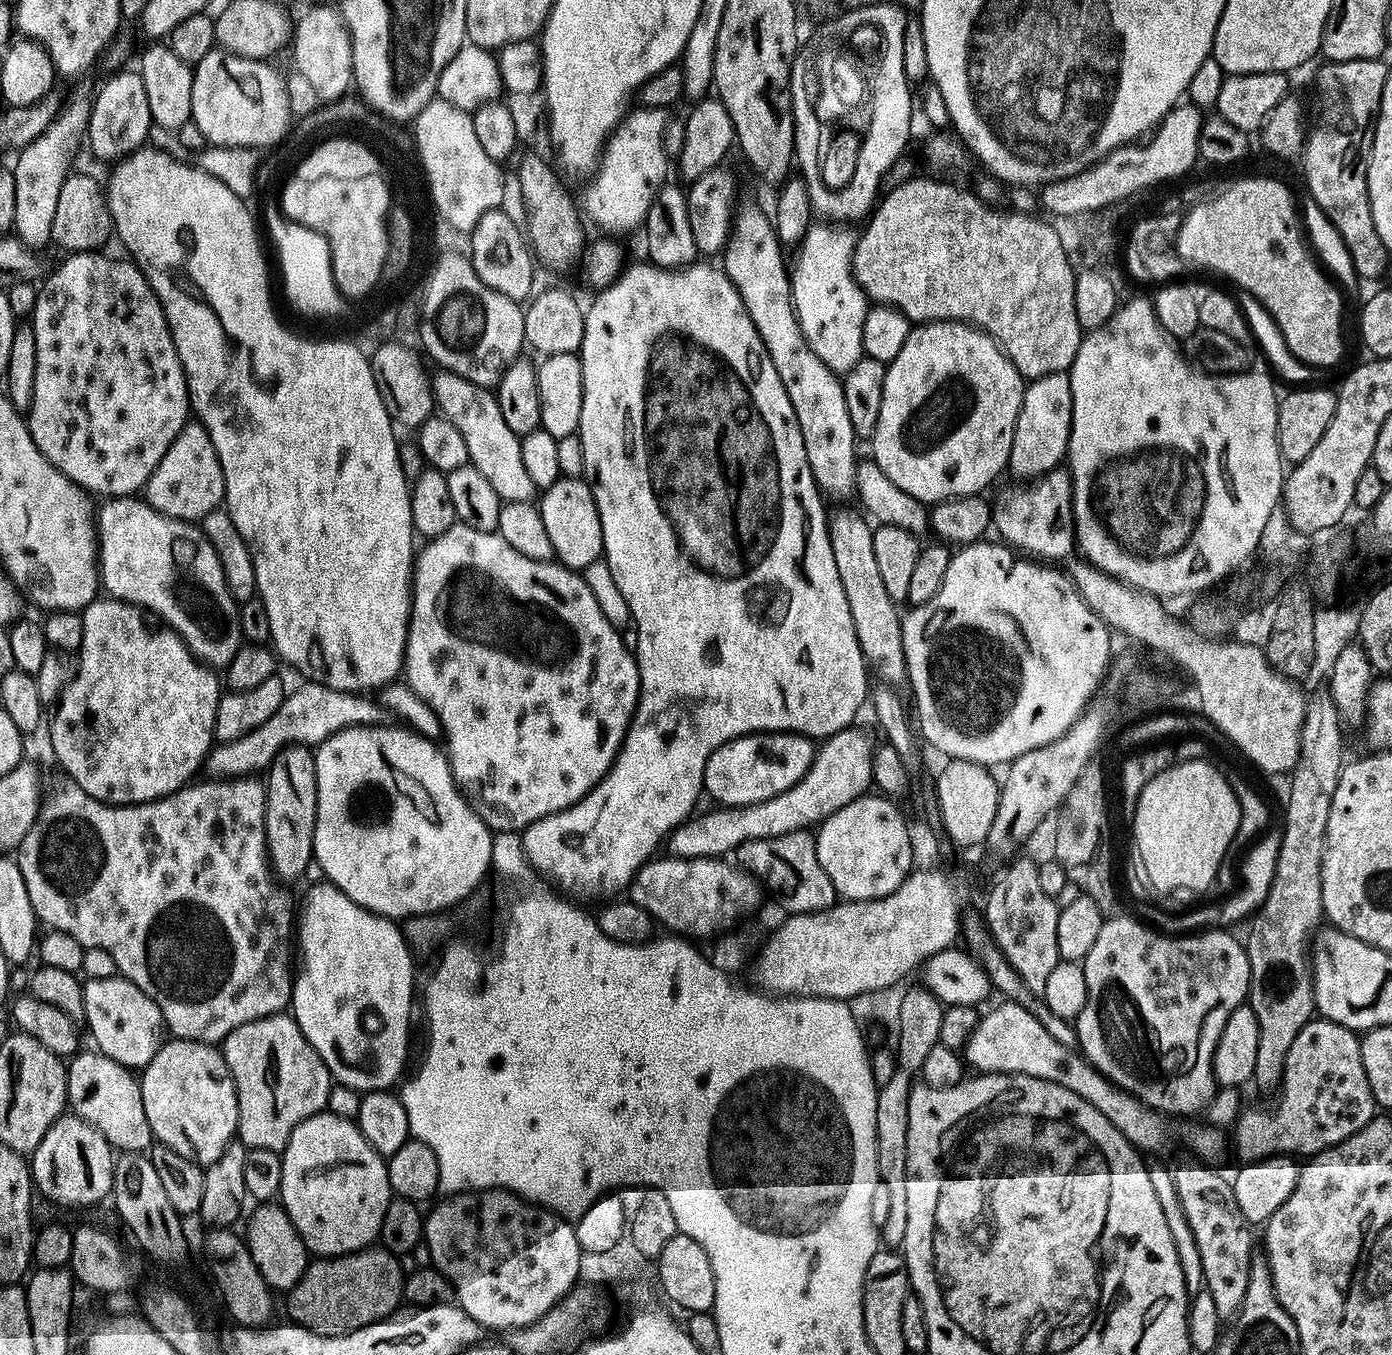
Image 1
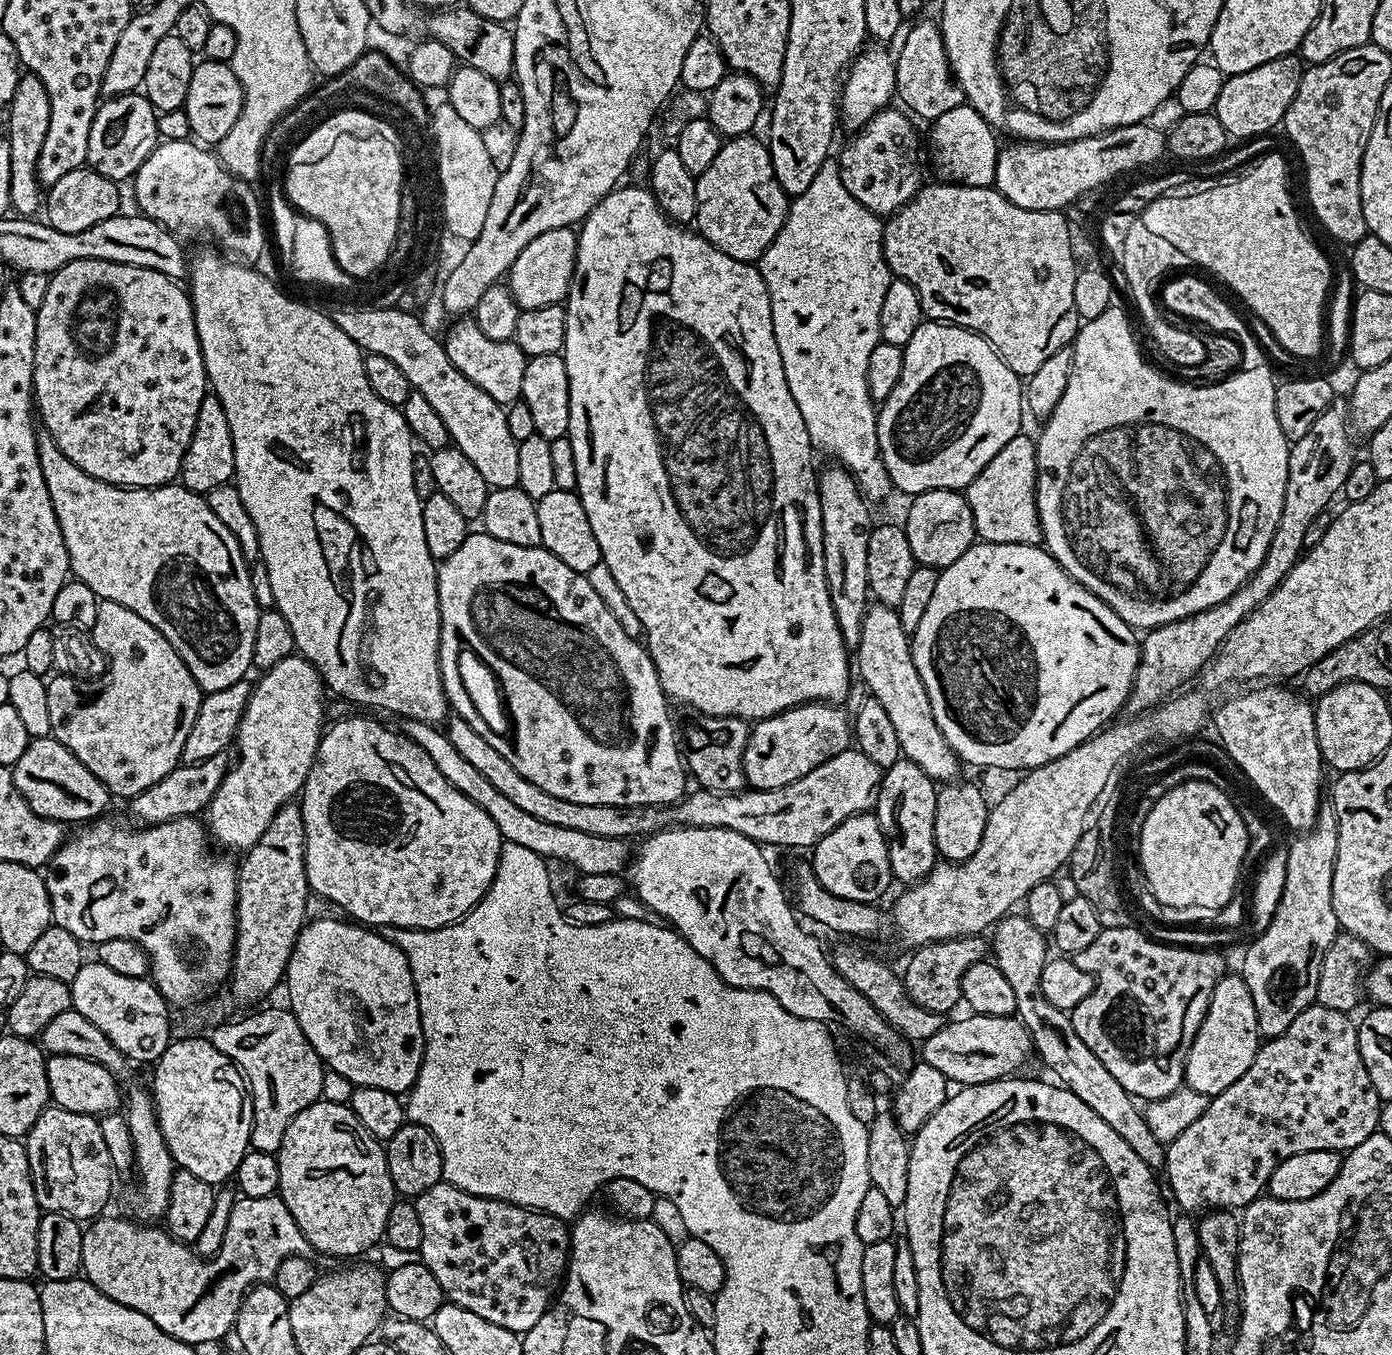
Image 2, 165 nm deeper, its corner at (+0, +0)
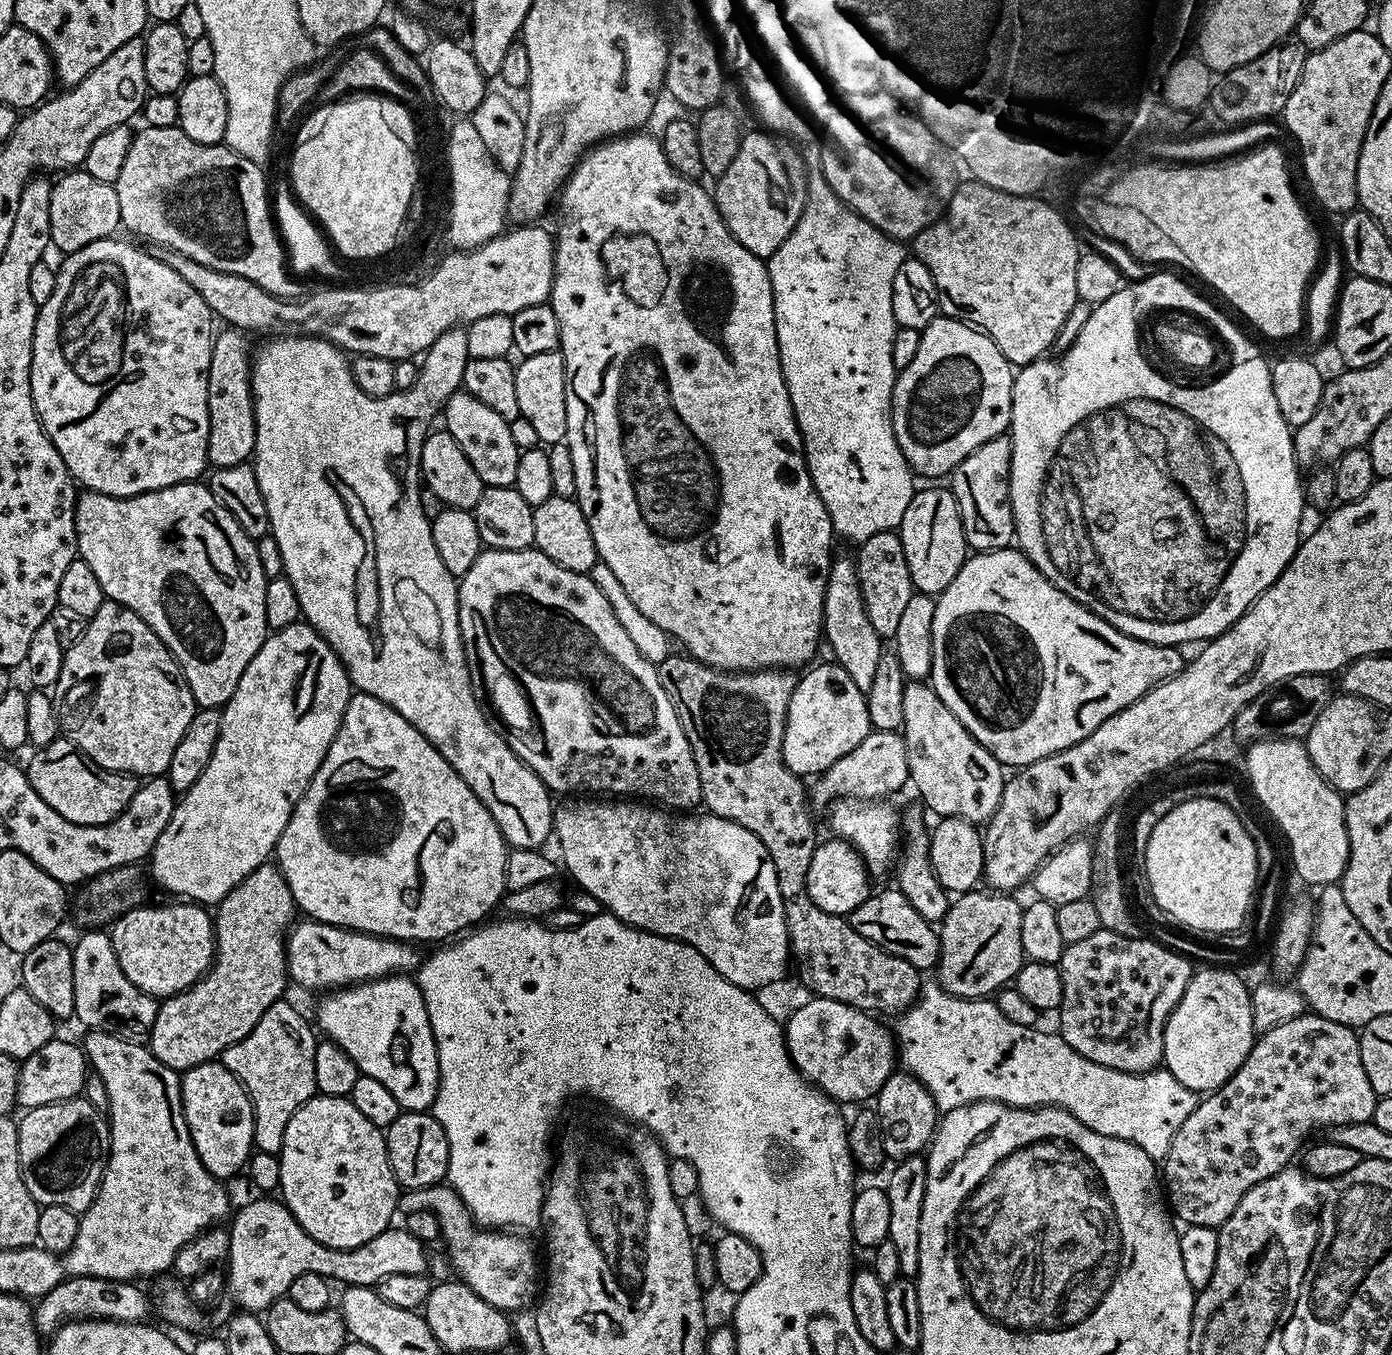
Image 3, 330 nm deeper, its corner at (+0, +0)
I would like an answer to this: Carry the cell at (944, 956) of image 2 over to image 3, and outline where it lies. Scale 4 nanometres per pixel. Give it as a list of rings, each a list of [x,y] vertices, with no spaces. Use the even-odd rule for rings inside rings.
[[[973,890],[957,895],[949,903],[948,912],[939,925],[940,963],[934,972],[938,974],[938,983],[950,994],[961,996],[967,1000],[978,1000],[991,997],[1001,988],[1015,981],[1018,970],[1026,963],[1022,950],[1022,914],[1024,909],[1015,895],[995,890]]]

